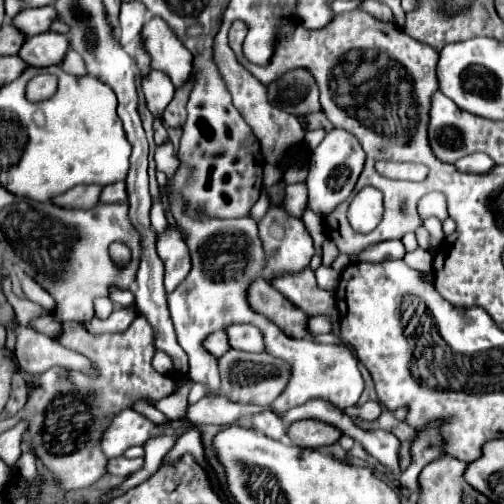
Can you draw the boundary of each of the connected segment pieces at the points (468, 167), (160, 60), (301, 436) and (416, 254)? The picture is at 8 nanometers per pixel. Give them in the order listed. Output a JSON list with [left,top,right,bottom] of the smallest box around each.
[[456,154,494,174],[142,18,192,86],[288,420,342,448],[404,248,432,272]]

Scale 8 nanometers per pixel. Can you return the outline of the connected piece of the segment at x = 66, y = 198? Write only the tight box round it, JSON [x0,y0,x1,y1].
[52,184,100,208]

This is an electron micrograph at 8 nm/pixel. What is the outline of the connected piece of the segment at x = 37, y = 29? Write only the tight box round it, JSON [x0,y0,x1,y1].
[12,6,56,36]

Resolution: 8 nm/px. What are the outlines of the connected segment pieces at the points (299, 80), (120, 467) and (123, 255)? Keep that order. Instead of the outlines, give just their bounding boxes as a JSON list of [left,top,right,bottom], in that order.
[[266,68,320,116],[108,458,144,478],[110,244,130,266]]

